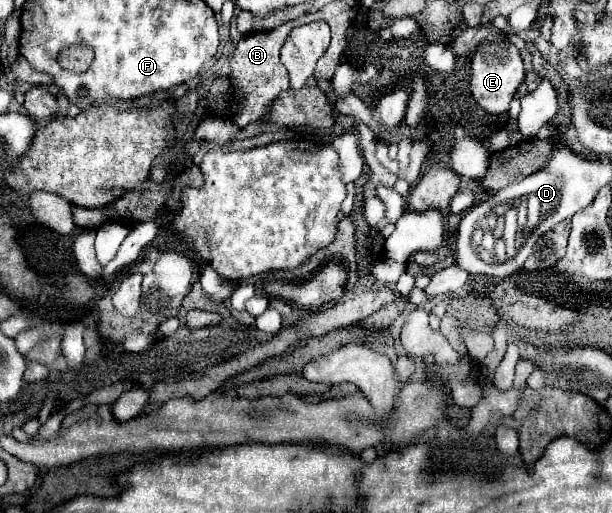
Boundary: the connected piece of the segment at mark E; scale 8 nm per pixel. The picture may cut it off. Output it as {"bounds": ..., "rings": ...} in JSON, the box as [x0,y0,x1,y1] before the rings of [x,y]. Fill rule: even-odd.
{"bounds":[471,34,525,114],"rings":[[[489,34],[471,58],[471,94],[475,102],[489,114],[503,114],[525,78],[525,68],[517,46],[505,34]]]}

